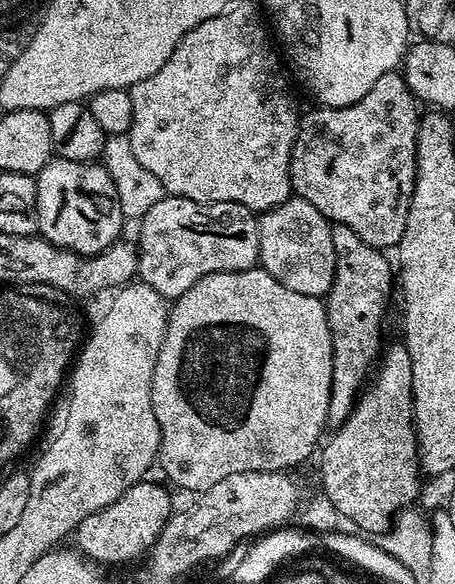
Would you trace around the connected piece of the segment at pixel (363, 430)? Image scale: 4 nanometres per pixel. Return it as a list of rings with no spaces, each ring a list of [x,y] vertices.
[[[386,344],[383,352],[380,354],[379,360],[375,365],[375,372],[372,374],[371,380],[361,390],[361,396],[356,405],[353,407],[352,413],[341,424],[336,426],[333,438],[325,445],[325,450],[321,453],[321,489],[320,492],[327,499],[331,499],[334,504],[335,511],[339,511],[339,515],[346,521],[350,521],[362,534],[380,535],[389,530],[398,513],[410,508],[414,504],[413,500],[421,493],[421,477],[423,478],[423,470],[419,460],[419,432],[413,411],[413,384],[411,383],[411,355],[405,350],[404,344],[397,345]]]

